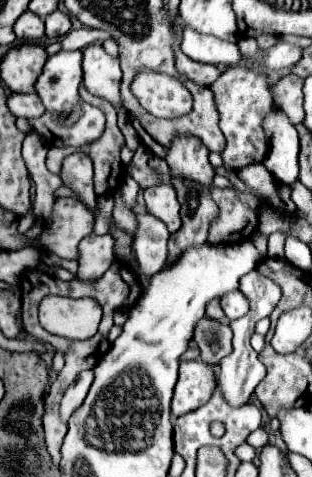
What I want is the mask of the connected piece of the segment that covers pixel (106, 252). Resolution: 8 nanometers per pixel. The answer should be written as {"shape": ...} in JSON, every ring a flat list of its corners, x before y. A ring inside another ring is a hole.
{"shape":[[105,234,105,236,87,236,85,240,81,240,81,248,79,248,79,278,85,280,93,280,97,276,101,276,109,264,113,264,115,254,113,254,113,236]]}

